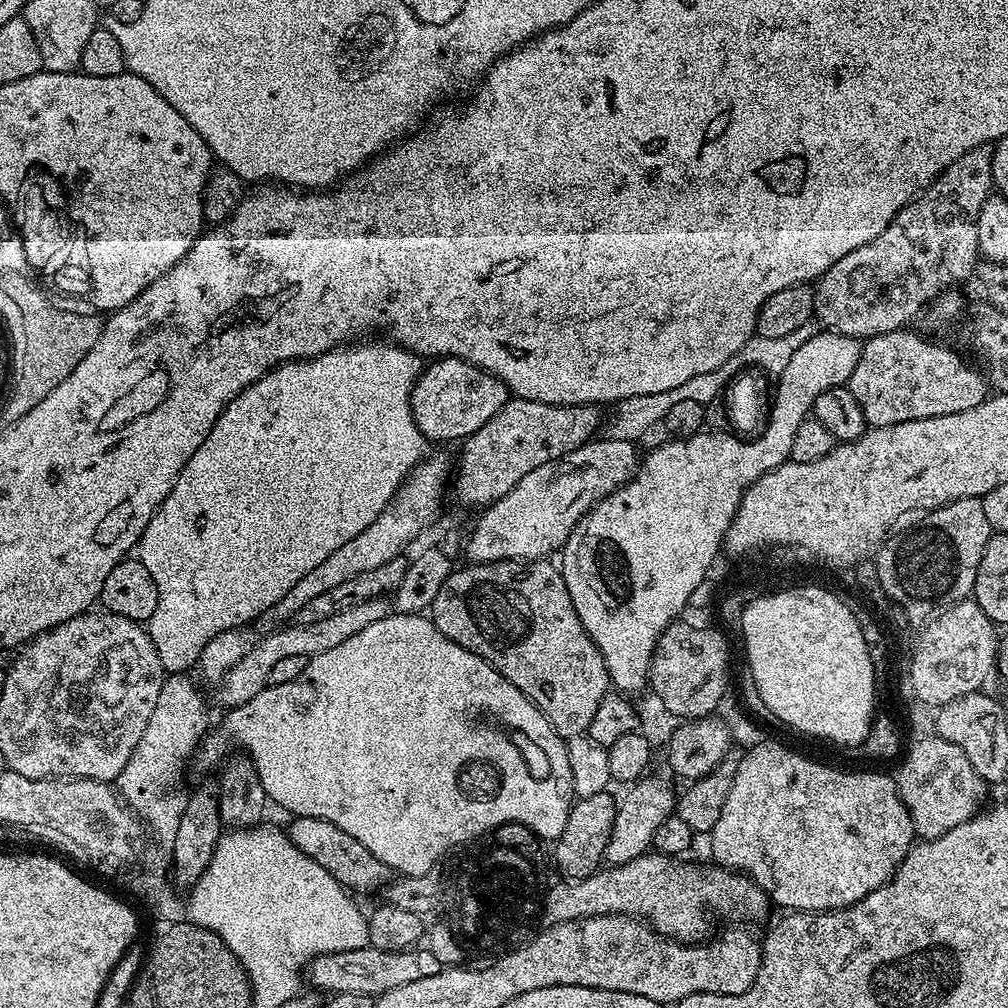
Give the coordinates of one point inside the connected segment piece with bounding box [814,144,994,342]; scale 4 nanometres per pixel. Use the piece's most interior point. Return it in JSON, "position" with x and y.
{"position":[931,245]}

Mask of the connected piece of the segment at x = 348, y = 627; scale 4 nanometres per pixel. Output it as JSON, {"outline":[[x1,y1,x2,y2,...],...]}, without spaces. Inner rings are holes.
{"outline":[[379,596,370,602,350,606,350,610,338,610,338,614,330,614,330,618,321,618,319,622,310,622,309,624,292,622,287,626,280,626,269,631,272,633,257,648,255,645,248,651,237,664,233,664,219,681,219,684,221,683,220,700,224,703,223,707,229,709,242,706,246,702,250,702,250,698,254,698,254,694,258,694,268,687,270,670,278,661,290,658,293,654,309,658,317,656,332,649,333,646,338,646,341,642,346,642,346,638,354,638,354,634,358,634,358,630,366,630,366,626,371,626,374,622,386,618,390,614,388,602,385,597]]}

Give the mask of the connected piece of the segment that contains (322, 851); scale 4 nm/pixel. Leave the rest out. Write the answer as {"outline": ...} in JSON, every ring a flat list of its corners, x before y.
{"outline":[[292,816,290,822,292,825,287,825,286,828,290,842,294,842,294,846,298,846,298,850,302,850,302,854,306,854,306,858,314,858,314,862,318,862,318,866,322,866,322,870,326,870,326,874,330,874,344,888,353,893,376,892,379,888,380,891,387,889,388,885,392,883,394,873,391,868,386,866,386,862,374,858,374,854,370,854,370,850,366,850,366,846,362,846,362,842,358,842,358,838,346,834,346,830,338,830,338,826,334,826,334,822,326,822,322,818,310,818,309,816]]}

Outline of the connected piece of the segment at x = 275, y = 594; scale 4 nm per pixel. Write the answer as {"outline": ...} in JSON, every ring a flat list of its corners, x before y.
{"outline":[[387,343,329,348,312,360,287,360,285,364,279,364,271,372,258,378,258,382,246,386,242,394,230,401,226,410,222,410,218,422,214,422,214,430,206,434,206,442,202,442,198,450,194,450,194,458,190,458,190,462,186,462,186,466,178,474,170,494,166,494,160,508,150,518,138,545,138,559,142,566,146,566,146,570,150,570,154,586,158,586,158,607,146,622,146,631,158,650,158,658,165,666,195,665,204,647,215,636,231,628,244,628,251,620,259,621,265,610,286,598,290,586,295,586,298,578,310,574,310,570,326,562,326,558,330,558,330,554,334,554,338,546,346,546,350,538,358,538,358,534,362,534,362,530,366,530,370,522,378,519,388,509,393,496,400,491,413,469,425,459,426,441,414,422,412,413,412,387,420,377,422,360,407,348]]}

